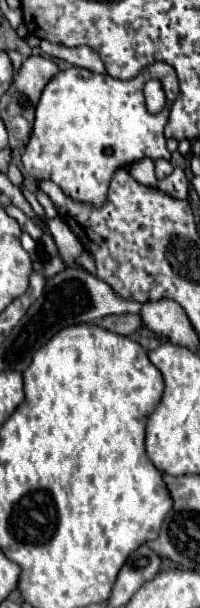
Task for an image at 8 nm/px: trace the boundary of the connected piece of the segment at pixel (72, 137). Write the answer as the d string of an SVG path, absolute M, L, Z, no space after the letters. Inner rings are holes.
M164 62L146 66L136 78L130 80L118 80L110 74L96 74L76 66L60 70L46 84L36 106L32 136L22 156L26 174L36 180L52 180L76 202L104 206L114 170L144 156L152 160L170 160L164 126L168 122L170 104L176 96L176 72ZM150 78L158 78L164 86L168 86L168 108L158 114L150 114L144 104L142 88Z

